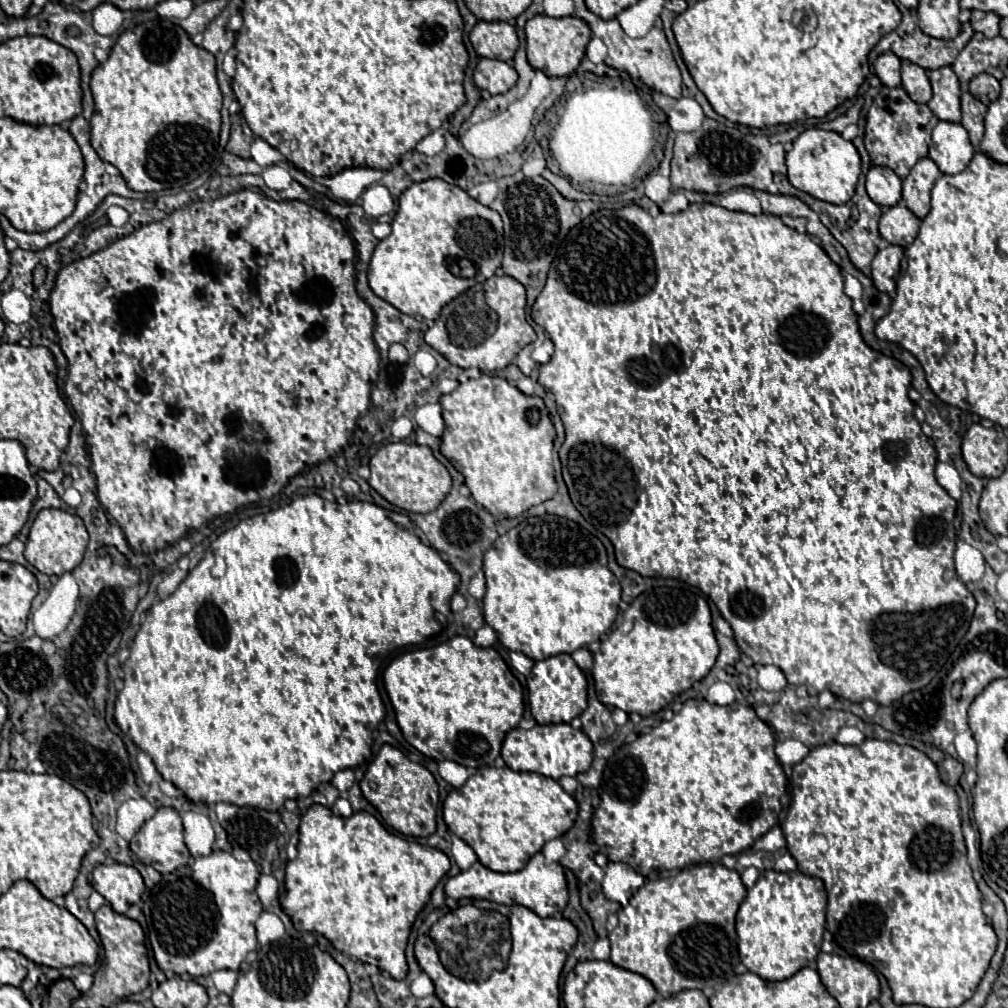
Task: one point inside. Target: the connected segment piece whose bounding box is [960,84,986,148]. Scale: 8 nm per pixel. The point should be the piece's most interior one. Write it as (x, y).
(972, 112)

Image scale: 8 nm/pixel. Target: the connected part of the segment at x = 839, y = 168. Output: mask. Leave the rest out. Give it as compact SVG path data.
M812 128L802 132L794 144L792 150L786 154L786 166L788 166L788 180L794 188L830 202L830 204L846 204L854 196L854 188L860 176L860 156L852 142L844 140L836 132Z

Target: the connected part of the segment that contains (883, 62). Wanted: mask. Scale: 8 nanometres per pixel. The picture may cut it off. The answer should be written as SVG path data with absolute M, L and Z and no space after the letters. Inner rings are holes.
M892 52L880 54L876 58L874 72L884 86L900 86L900 58Z

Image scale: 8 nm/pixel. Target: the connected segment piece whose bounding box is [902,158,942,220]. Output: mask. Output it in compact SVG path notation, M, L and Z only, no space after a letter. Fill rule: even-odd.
M922 158L902 182L904 204L920 220L930 210L930 190L938 176L942 176L938 166L930 158Z

